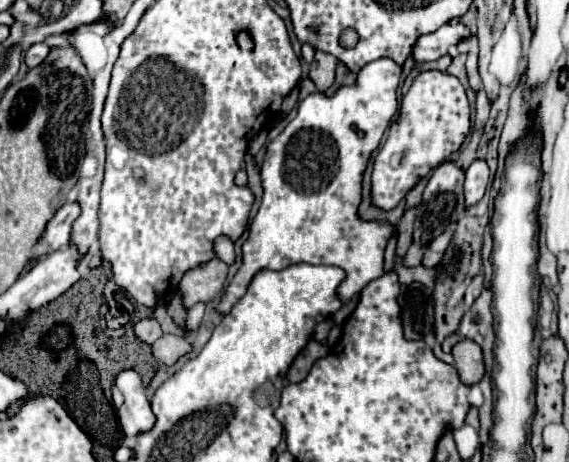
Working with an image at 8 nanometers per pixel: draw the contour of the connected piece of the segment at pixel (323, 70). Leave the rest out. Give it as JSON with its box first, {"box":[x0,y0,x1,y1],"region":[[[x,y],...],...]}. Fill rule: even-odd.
{"box":[308,51,338,91],"region":[[[322,51],[314,53],[314,61],[310,65],[310,73],[308,75],[314,81],[318,91],[326,91],[334,83],[336,65],[338,65],[336,57],[332,57],[328,53],[322,53]]]}

